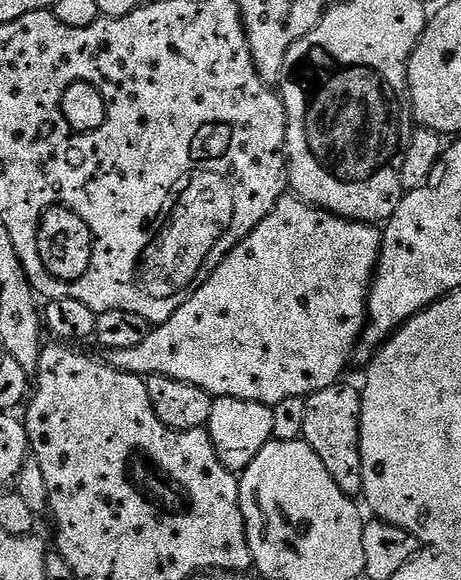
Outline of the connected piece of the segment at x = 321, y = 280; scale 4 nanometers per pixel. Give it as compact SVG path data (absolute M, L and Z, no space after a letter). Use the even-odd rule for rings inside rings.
M286 195L280 197L275 203L275 207L271 212L269 212L266 217L257 224L254 229L245 236L244 239L238 243L233 250L221 260L221 264L213 270L212 273L208 274L198 284L197 288L190 293L186 301L184 301L179 307L179 311L175 311L175 315L171 315L171 319L167 319L162 325L150 328L149 334L147 334L146 339L143 343L139 343L137 347L128 347L127 350L117 350L111 349L107 353L108 364L115 366L117 369L123 371L124 373L134 373L137 377L150 377L151 375L167 375L171 379L179 379L183 383L191 383L195 387L199 387L203 391L207 391L210 397L216 399L218 397L230 397L231 399L247 399L248 401L254 401L255 403L263 403L267 406L278 405L283 403L283 399L291 399L292 397L303 397L307 398L315 391L323 391L323 387L331 387L332 385L338 384L342 380L341 372L345 369L345 364L349 361L349 356L352 358L354 356L355 350L359 344L359 338L361 331L365 326L365 318L367 316L365 308L369 302L369 284L373 281L373 272L377 269L377 255L381 252L381 234L382 230L378 228L376 224L367 221L349 221L346 217L340 217L335 215L331 211L326 209L320 209L314 205L308 205L306 201L301 200L299 197L294 197L292 195Z

